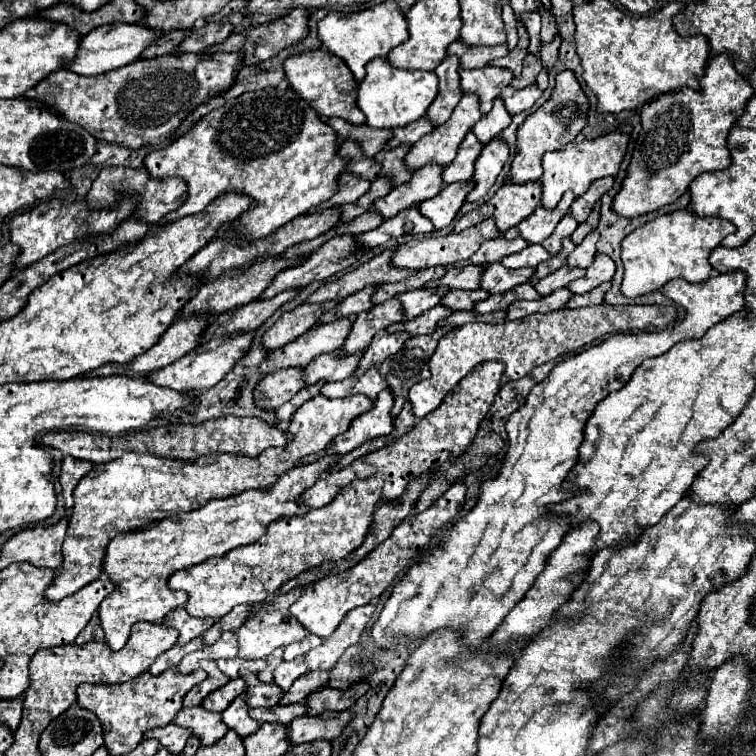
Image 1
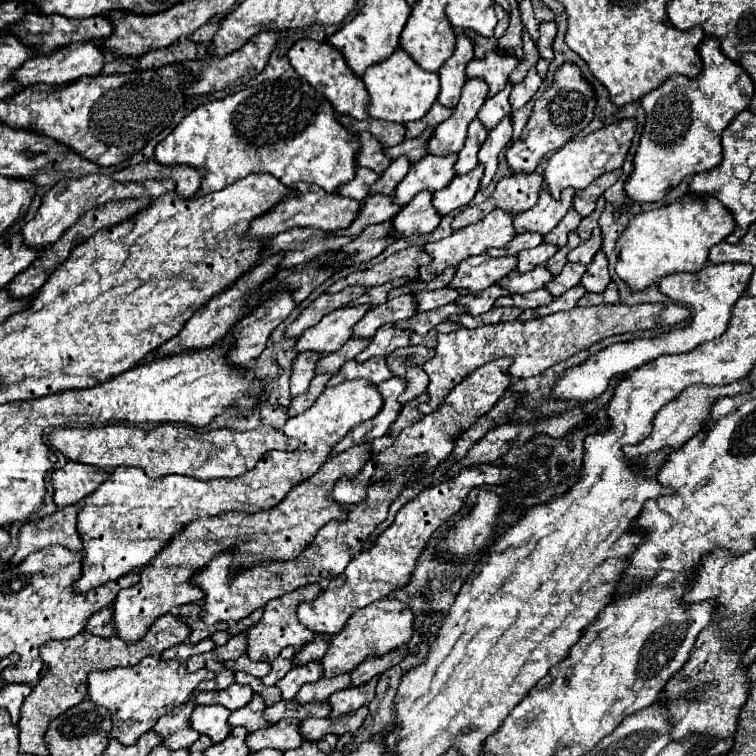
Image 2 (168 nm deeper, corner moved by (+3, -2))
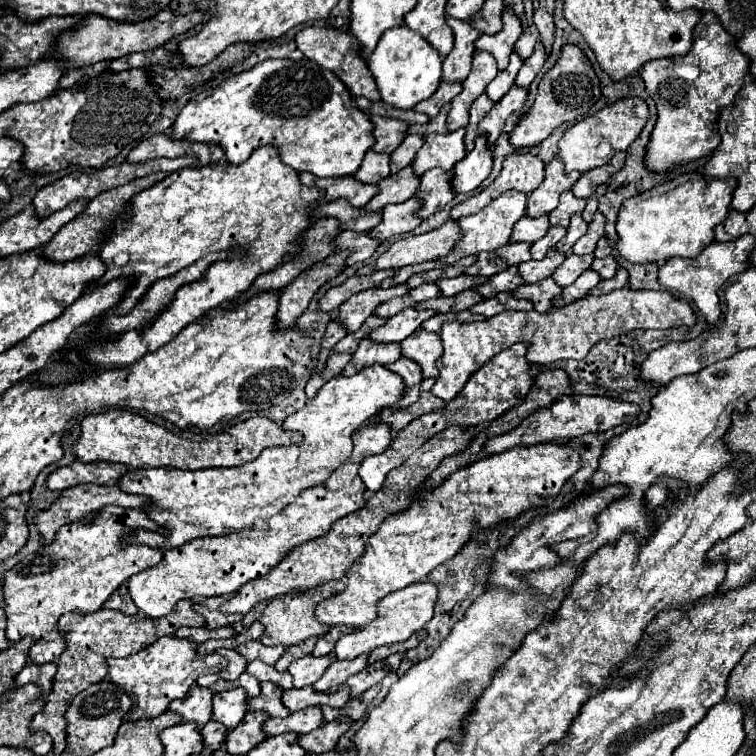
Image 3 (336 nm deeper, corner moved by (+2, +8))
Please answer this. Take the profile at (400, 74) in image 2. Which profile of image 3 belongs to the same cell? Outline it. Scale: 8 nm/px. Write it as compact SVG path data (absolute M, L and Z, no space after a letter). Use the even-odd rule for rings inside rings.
M407 25L387 29L375 51L369 55L367 65L377 81L381 99L397 109L413 109L419 101L429 99L441 83L441 55L425 41L425 37Z

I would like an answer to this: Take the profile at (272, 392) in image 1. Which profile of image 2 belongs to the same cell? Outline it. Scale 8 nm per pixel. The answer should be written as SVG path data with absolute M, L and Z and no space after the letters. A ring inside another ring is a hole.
M312 351L300 353L294 359L294 363L292 363L292 377L290 377L290 395L292 397L298 397L298 395L308 391L308 385L310 385L312 377L316 375L314 367L316 367L318 359L320 359L320 355L312 353Z

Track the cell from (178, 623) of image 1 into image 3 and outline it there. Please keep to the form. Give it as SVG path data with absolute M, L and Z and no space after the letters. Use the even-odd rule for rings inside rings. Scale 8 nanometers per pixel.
M194 602L192 607L195 611L202 614L206 620L206 627L209 629L231 626L243 618L243 615L240 614L224 614L216 610L209 610L201 604L200 602Z

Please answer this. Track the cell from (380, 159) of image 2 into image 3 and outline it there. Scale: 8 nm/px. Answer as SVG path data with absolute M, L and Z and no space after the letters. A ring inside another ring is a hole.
M371 117L371 121L375 123L375 139L377 139L373 149L391 155L407 135L405 121L397 121L389 117Z

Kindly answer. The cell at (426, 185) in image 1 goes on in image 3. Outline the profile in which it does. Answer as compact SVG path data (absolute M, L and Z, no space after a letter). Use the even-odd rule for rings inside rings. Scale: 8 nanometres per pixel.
M465 129L449 131L449 133L431 133L425 137L425 145L417 151L413 161L413 171L417 175L423 175L427 169L439 167L443 171L449 171L465 157L465 145L463 145Z

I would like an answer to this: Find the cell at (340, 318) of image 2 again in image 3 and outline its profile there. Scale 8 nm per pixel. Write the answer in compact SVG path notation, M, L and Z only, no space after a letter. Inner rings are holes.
M401 283L401 285L393 285L389 289L381 289L381 287L375 287L375 289L369 289L369 291L361 291L357 295L353 295L349 301L345 301L341 307L339 307L339 315L337 319L347 327L347 331L357 331L367 317L373 315L373 311L393 299L393 297L401 297L409 291L409 285L407 283Z

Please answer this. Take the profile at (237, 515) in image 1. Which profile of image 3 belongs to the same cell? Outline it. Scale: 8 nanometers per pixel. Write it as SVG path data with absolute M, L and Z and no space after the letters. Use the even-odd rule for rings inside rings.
M375 423L375 425L365 425L363 429L359 429L353 437L353 453L351 457L339 465L331 477L313 487L313 489L307 489L305 493L301 493L299 497L299 503L295 505L289 505L285 511L281 511L279 515L271 517L271 521L267 521L267 525L263 529L249 529L251 533L231 533L231 535L225 535L225 537L203 537L203 539L197 539L197 541L187 541L185 545L181 547L173 547L173 549L167 549L163 559L159 561L159 565L153 565L137 575L133 575L129 579L129 593L135 601L135 605L139 607L139 611L147 617L153 617L153 619L159 619L167 613L173 611L173 607L177 605L177 601L181 599L193 599L193 597L215 597L215 595L227 595L227 593L235 593L241 589L241 585L245 585L247 581L251 579L257 579L261 575L265 575L267 571L271 571L293 547L305 543L305 541L311 541L315 537L321 537L337 519L361 509L365 505L365 485L357 473L361 461L369 455L377 455L381 451L385 451L389 445L391 445L391 439L393 439L393 429L387 425L387 423Z

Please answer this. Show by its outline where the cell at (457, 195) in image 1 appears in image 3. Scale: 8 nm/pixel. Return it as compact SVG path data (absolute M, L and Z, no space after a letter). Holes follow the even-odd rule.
M479 135L475 139L475 149L469 151L467 157L461 159L453 169L455 193L471 193L489 177L491 169L493 169L493 155L489 143L485 141L485 137Z

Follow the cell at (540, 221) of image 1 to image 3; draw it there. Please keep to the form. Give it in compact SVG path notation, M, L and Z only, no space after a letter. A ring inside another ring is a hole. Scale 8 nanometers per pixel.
M553 157L545 165L545 181L527 197L527 215L541 217L551 213L551 209L555 209L559 203L559 195L571 189L579 177L581 177L579 173L565 175L561 159Z

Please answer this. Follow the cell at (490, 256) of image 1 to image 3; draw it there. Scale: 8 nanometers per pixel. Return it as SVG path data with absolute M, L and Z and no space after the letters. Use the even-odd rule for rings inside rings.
M523 215L515 227L513 227L513 235L511 241L527 241L527 243L535 243L537 239L541 239L549 229L549 217L541 215L541 217L527 217Z

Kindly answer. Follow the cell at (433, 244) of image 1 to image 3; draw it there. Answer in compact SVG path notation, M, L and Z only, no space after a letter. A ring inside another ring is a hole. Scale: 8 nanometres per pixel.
M507 191L505 195L497 197L495 201L491 201L485 209L481 209L477 215L467 215L467 217L461 217L459 219L459 225L461 225L461 231L463 231L463 239L453 247L453 251L443 257L441 261L447 263L447 265L453 265L457 263L461 257L467 257L467 255L475 255L479 251L495 251L503 245L509 243L511 239L511 231L513 231L513 223L517 219L521 219L521 215L525 215L525 209L527 209L527 195L525 193L519 193L519 191Z

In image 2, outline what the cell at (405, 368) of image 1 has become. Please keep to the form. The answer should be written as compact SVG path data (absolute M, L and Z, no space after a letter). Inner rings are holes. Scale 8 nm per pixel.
M418 345L418 347L404 347L404 349L396 349L392 355L386 357L388 369L402 379L408 379L408 387L404 389L404 395L400 395L400 405L408 403L410 399L416 399L420 393L426 391L428 387L428 375L424 371L424 363L428 359L432 359L434 351Z

